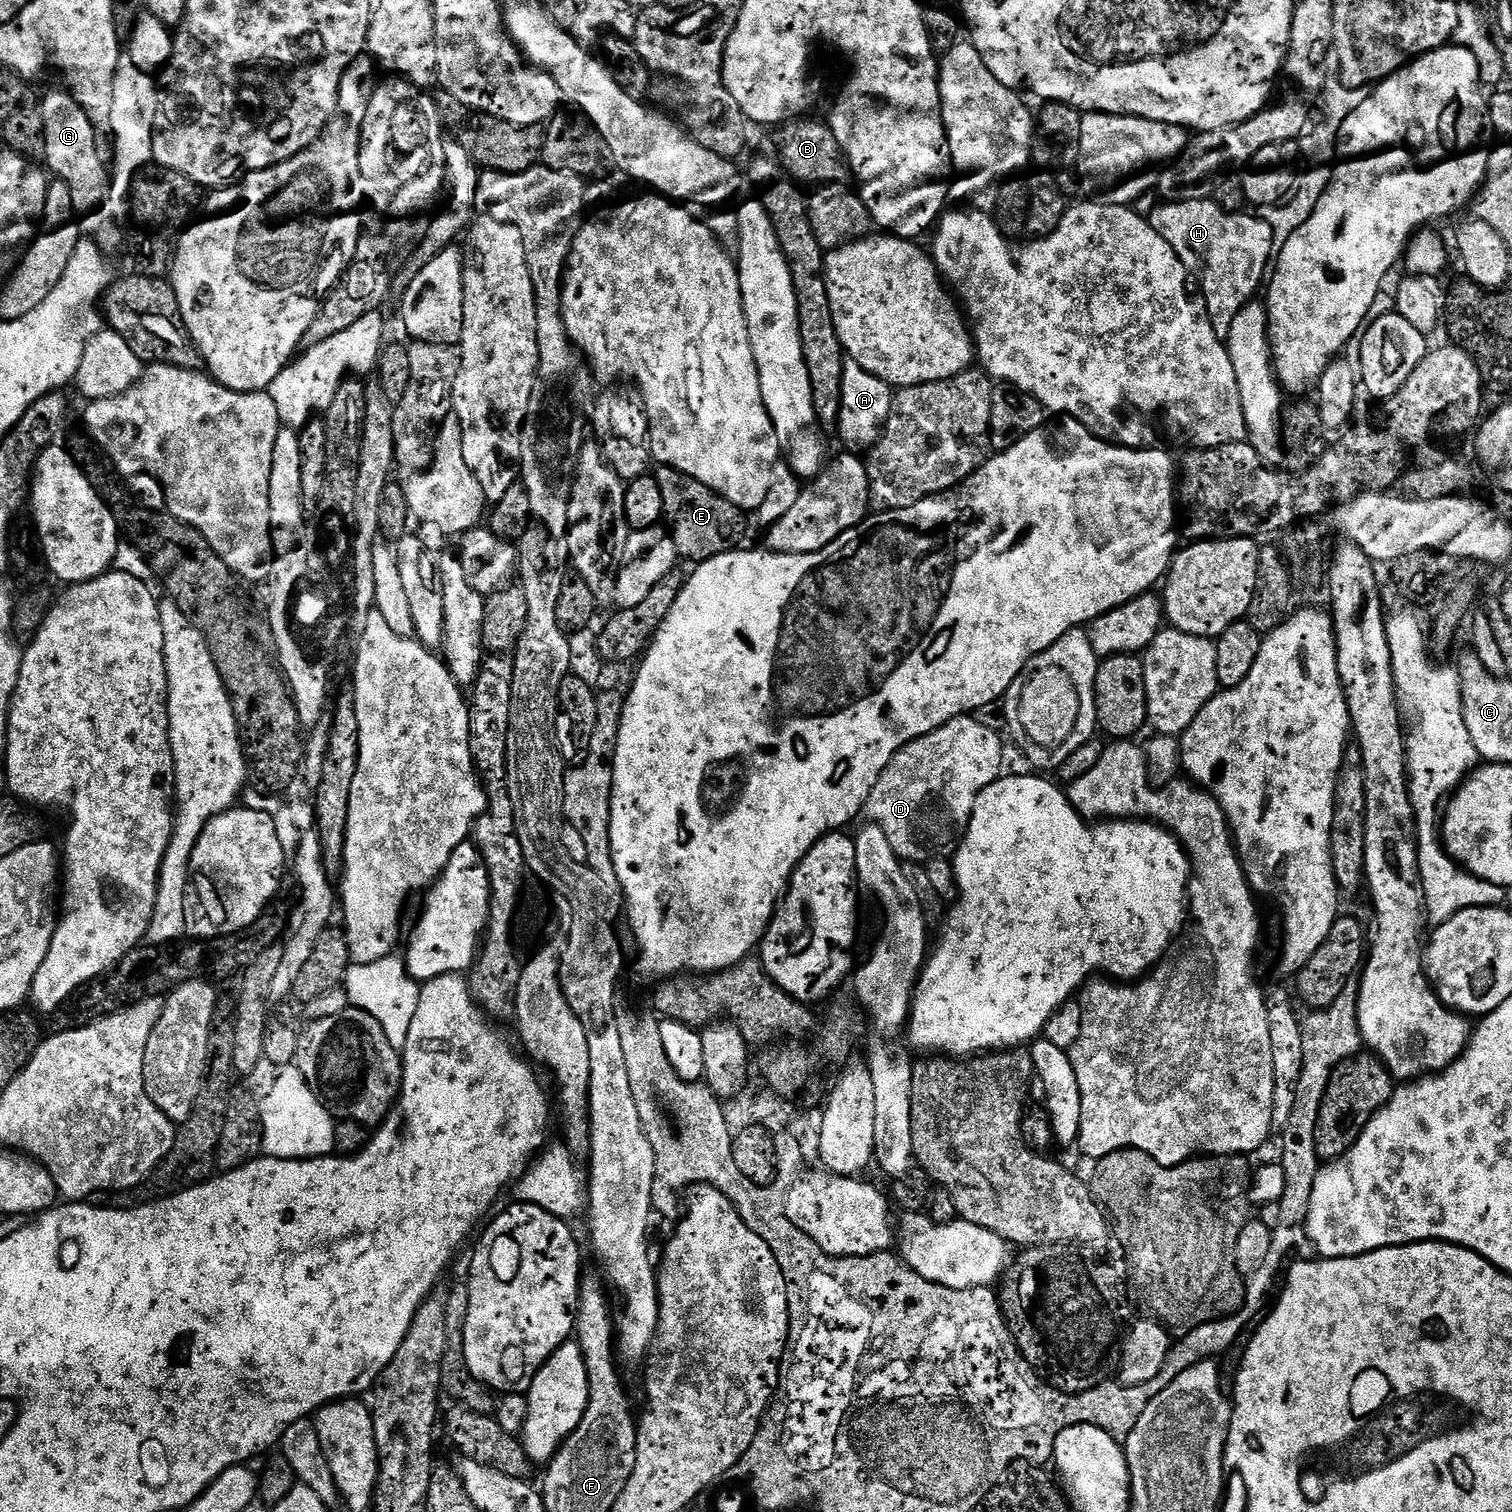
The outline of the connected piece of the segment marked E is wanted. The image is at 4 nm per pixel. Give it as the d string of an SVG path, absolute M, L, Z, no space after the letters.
M657 467L654 472L658 482L658 490L662 490L662 510L664 511L663 523L672 534L672 541L676 547L676 555L681 561L692 560L693 565L706 562L710 558L718 558L718 554L739 549L748 532L746 513L743 508L734 506L726 498L722 498L717 492L712 492L702 482L682 474L676 468Z

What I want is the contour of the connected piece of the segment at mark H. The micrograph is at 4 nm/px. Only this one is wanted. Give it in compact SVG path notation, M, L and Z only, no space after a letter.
M1215 199L1207 200L1177 200L1175 202L1164 202L1159 205L1150 215L1150 222L1166 242L1178 254L1178 258L1193 273L1200 272L1200 284L1202 295L1208 307L1208 317L1218 334L1218 338L1227 341L1230 334L1230 326L1234 326L1234 318L1238 318L1240 311L1253 303L1256 291L1261 291L1266 280L1266 273L1270 268L1274 251L1272 243L1274 234L1272 225L1267 219L1259 220L1256 216L1241 214L1238 212L1224 212L1216 204Z

